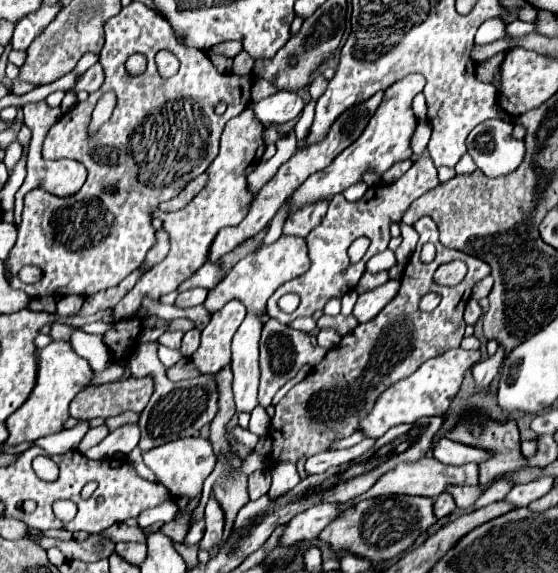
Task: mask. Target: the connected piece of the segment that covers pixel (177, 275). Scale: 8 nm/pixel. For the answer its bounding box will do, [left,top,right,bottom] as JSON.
[114,106,264,320]

